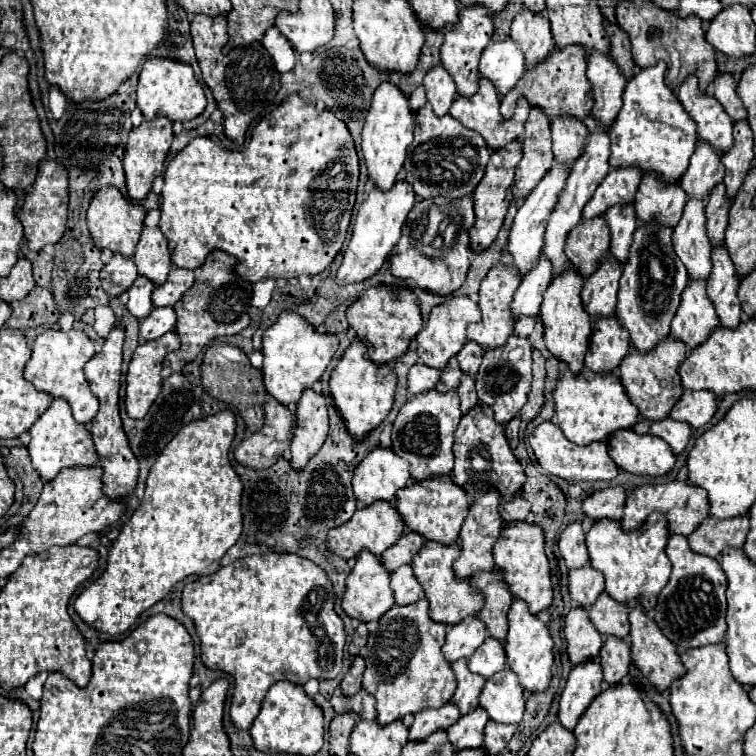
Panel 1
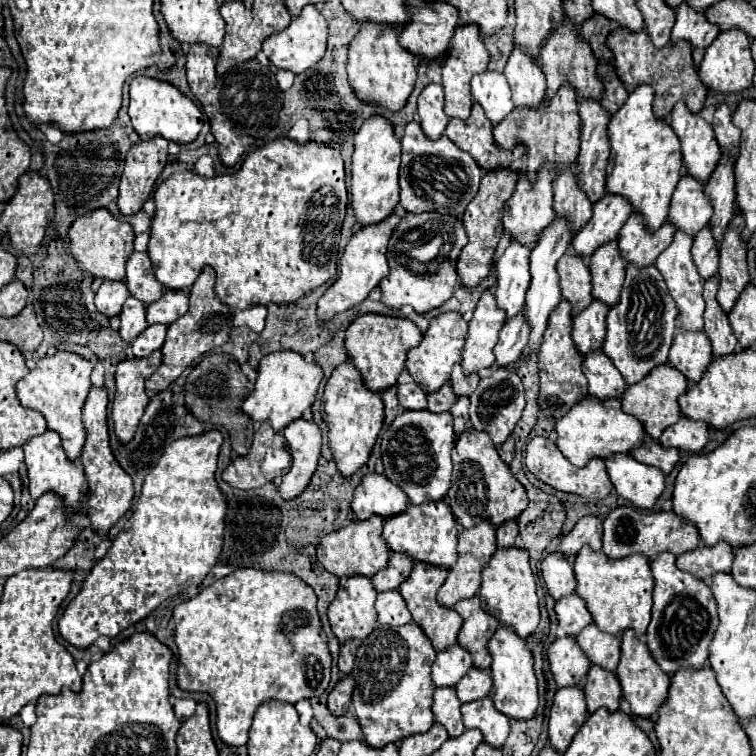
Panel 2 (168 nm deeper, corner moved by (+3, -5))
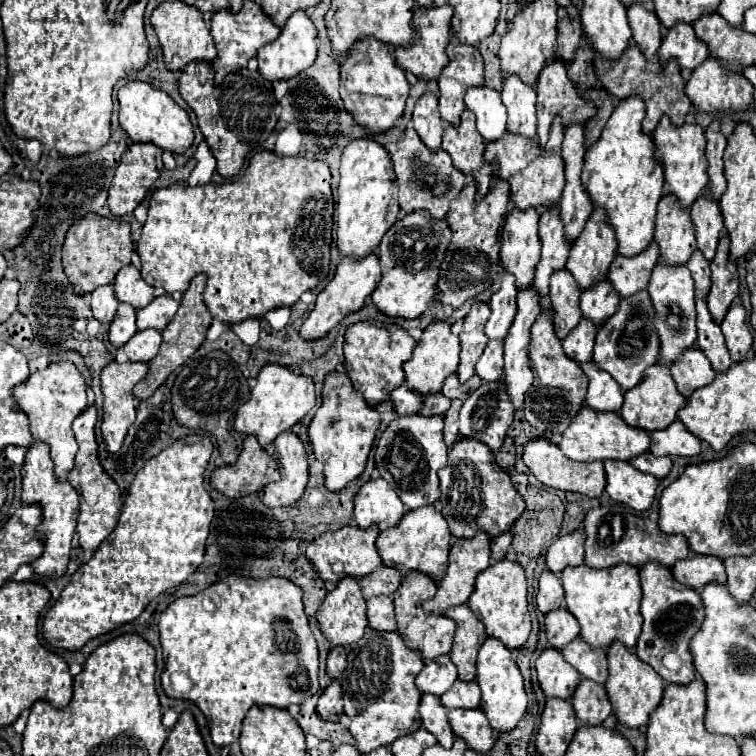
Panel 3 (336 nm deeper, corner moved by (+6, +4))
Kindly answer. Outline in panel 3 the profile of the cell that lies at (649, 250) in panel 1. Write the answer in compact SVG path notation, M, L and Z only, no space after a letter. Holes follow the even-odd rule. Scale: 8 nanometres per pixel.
M643 288L637 294L623 298L619 302L617 312L607 318L603 326L599 326L593 362L597 362L599 368L609 372L621 384L623 390L629 390L643 378L645 368L659 360L659 350L661 342L655 330L655 306L651 302L649 292Z

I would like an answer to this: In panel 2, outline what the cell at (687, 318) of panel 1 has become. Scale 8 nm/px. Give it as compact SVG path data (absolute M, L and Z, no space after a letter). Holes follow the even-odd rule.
M678 331L670 349L668 363L678 369L690 383L698 383L712 361L710 339L704 331Z

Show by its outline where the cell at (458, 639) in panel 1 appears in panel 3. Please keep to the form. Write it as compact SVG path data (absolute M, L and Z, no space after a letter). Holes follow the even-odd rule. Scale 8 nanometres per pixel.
M443 654L435 660L425 662L425 668L415 678L415 684L421 692L441 696L453 686L455 680L457 680L457 666L451 662L449 654Z

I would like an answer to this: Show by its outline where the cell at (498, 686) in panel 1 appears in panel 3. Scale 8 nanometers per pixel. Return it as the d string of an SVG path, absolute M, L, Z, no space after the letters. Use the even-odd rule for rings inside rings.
M455 708L449 710L449 718L455 736L465 738L471 750L487 754L493 748L495 732L487 720L487 714L481 708Z

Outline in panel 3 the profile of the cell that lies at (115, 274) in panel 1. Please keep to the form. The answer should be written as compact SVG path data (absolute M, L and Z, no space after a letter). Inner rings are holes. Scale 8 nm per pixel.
M111 284L99 286L91 292L91 310L93 310L93 316L101 324L107 324L107 322L113 320L113 316L117 312L117 306L119 306L119 300L117 300Z

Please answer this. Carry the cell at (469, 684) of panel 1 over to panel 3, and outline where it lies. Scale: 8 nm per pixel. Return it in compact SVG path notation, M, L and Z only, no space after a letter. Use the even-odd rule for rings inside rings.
M423 694L421 706L419 706L423 728L431 730L437 736L437 742L445 748L451 748L455 742L455 734L451 730L447 708L441 704L441 698L435 694Z

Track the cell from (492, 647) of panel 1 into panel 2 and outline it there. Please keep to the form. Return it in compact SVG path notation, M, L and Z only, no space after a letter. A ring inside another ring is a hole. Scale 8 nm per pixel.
M472 667L460 681L458 681L458 687L456 687L456 695L460 699L460 703L470 703L470 701L478 701L478 699L484 699L490 695L490 673L488 669L482 671L482 669L476 669Z

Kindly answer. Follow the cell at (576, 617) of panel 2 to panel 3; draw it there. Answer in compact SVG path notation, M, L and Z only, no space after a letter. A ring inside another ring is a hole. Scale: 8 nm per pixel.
M557 608L551 610L545 616L545 626L547 626L547 640L555 648L563 648L567 642L575 640L575 636L581 632L579 622L567 608Z

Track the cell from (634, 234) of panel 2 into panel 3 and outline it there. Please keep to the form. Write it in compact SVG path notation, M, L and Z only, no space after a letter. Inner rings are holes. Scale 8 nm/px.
M651 240L651 246L647 246L643 252L635 256L623 256L615 254L611 266L609 266L609 280L613 288L619 292L621 298L627 298L647 286L653 266L659 260L659 248Z

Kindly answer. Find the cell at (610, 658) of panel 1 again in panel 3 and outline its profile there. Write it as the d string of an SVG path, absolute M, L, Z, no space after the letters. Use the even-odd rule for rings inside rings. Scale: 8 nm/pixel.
M583 678L571 698L575 714L585 724L603 724L611 714L611 702L603 684Z

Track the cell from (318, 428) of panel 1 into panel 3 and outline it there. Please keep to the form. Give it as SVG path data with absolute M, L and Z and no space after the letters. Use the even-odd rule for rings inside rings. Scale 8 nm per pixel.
M291 430L279 434L275 444L275 460L279 462L281 480L271 482L263 490L263 502L267 506L289 506L297 502L309 482L309 464L307 464L307 448L303 440Z

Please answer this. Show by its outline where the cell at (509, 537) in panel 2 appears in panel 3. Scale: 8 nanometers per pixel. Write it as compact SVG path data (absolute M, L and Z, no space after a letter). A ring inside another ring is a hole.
M509 530L491 540L491 556L493 556L493 560L499 560L499 558L505 556L507 548L511 546L511 540L513 540L513 534Z

